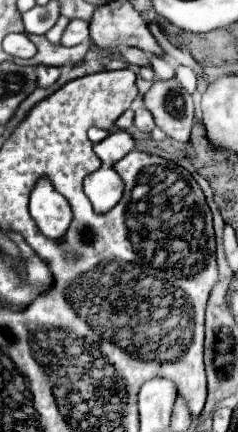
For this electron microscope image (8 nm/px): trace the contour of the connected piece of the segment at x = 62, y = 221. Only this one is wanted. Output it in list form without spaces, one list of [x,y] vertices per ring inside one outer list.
[[[40,180],[30,196],[30,216],[42,234],[52,240],[62,240],[73,214],[68,200],[48,180]]]

